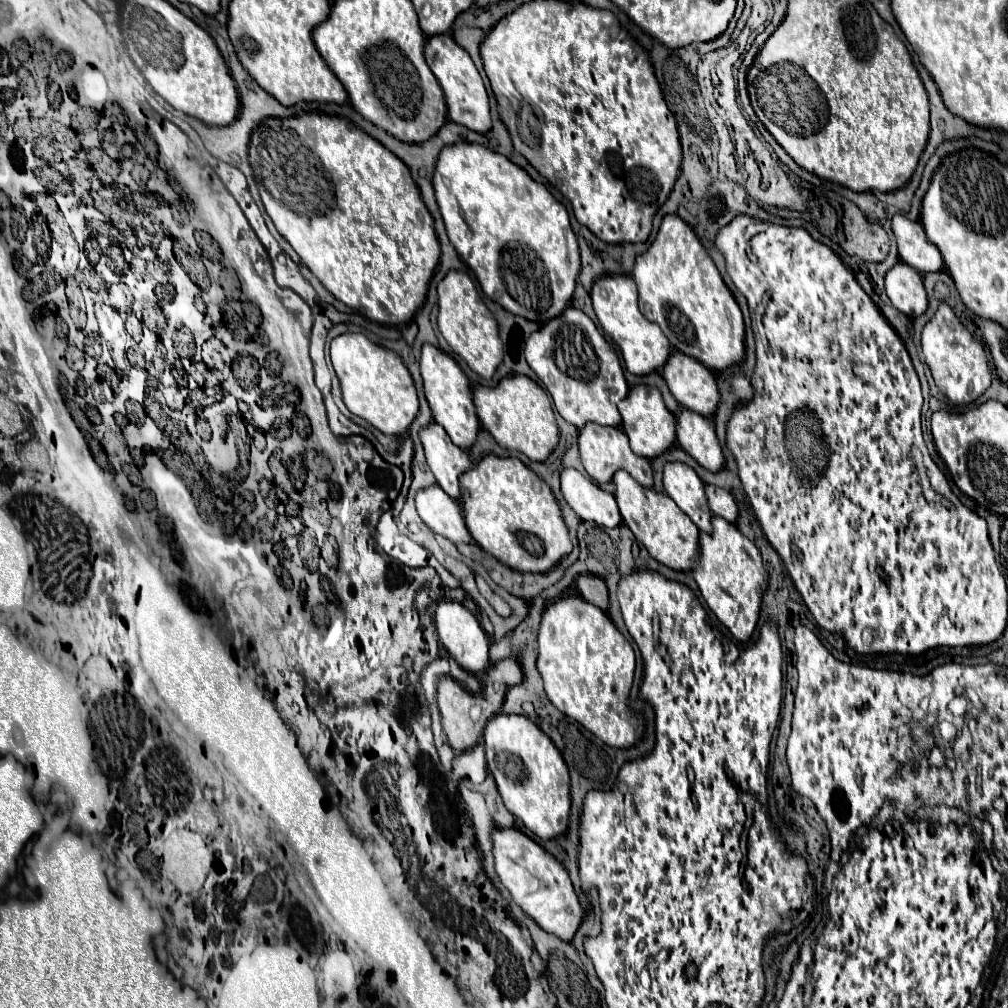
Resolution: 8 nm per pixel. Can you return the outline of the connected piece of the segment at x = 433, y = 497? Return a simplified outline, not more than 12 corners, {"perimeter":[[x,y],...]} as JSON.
{"perimeter":[[438,485],[418,491],[420,519],[454,545],[472,543],[462,507]]}

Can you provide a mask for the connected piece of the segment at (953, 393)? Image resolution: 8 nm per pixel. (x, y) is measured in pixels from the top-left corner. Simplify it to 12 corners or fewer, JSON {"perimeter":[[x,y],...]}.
{"perimeter":[[942,303],[922,331],[924,359],[956,405],[992,381],[986,351]]}

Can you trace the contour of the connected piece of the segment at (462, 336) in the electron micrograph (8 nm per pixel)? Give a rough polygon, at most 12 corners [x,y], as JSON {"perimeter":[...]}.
{"perimeter":[[464,271],[438,283],[438,327],[484,379],[502,363],[498,321]]}

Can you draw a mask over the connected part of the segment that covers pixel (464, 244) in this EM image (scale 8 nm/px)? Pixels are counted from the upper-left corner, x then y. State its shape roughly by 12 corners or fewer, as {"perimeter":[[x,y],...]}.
{"perimeter":[[442,149],[432,185],[492,301],[538,325],[580,273],[566,207],[500,153]]}

